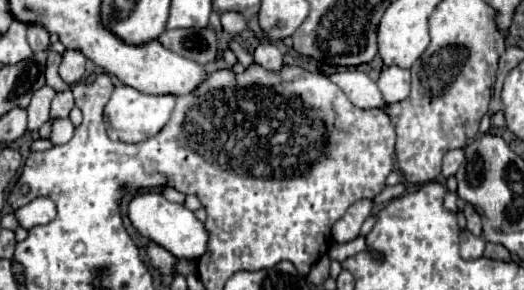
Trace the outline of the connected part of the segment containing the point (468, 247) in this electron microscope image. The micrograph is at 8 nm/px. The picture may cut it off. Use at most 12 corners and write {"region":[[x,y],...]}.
{"region":[[461,230],[461,256],[481,258],[485,240]]}

